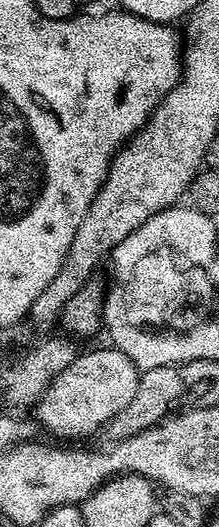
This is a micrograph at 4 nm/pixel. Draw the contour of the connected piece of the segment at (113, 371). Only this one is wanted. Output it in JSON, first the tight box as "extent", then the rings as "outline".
{"extent":[35,346,139,442],"outline":[[[112,346],[97,348],[94,352],[82,351],[63,370],[57,378],[47,386],[41,399],[35,405],[36,419],[40,427],[57,436],[66,436],[69,442],[77,442],[80,436],[89,436],[106,427],[109,421],[116,418],[119,413],[135,398],[139,369],[123,354]]]}

